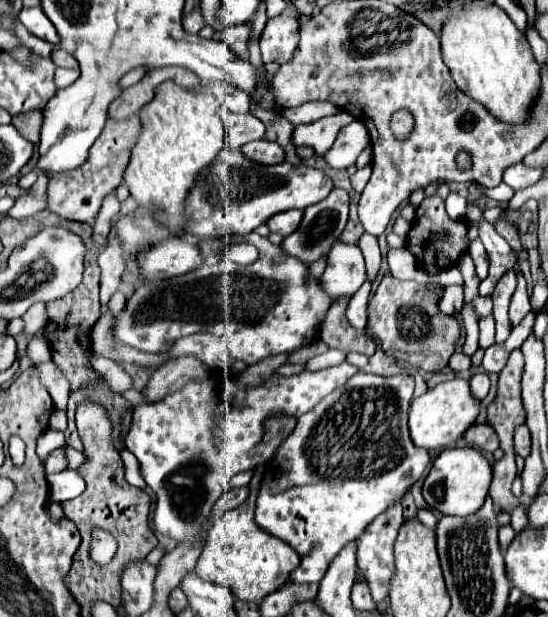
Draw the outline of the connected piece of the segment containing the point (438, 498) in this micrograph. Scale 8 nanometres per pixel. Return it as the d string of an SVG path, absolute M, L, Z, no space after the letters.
M446 448L434 460L430 474L422 484L422 496L432 510L444 516L470 516L486 500L492 482L492 466L476 448Z

